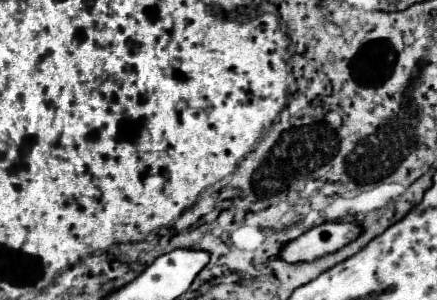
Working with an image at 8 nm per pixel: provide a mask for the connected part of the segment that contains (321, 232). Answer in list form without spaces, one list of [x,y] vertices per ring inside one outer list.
[[[328,221],[300,235],[300,239],[288,243],[288,247],[284,247],[280,257],[288,263],[314,261],[352,243],[360,233],[362,225],[358,221],[346,221],[346,223]]]

